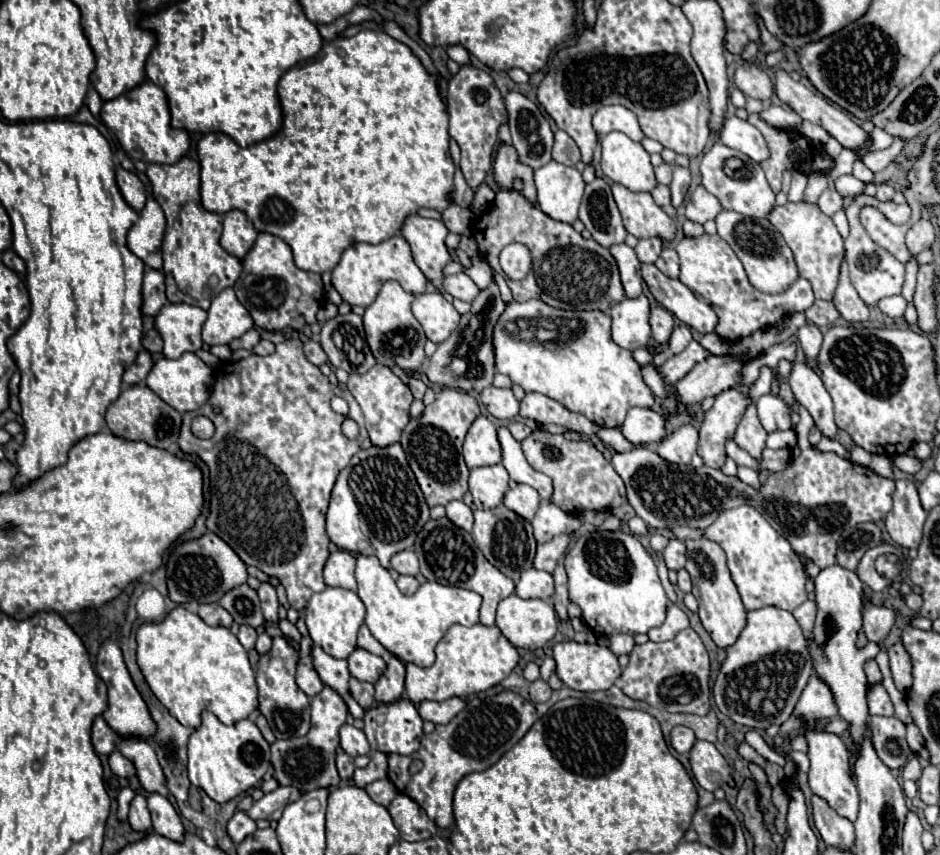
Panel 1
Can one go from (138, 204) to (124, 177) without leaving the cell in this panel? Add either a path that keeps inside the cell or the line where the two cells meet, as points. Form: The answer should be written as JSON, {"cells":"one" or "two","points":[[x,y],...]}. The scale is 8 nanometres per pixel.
{"cells":"one","points":[[135,188]]}

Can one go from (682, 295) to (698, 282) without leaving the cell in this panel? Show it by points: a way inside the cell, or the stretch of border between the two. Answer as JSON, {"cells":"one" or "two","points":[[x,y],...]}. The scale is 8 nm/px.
{"cells":"two","points":[[679,279],[698,298],[709,304],[718,315],[715,333]]}

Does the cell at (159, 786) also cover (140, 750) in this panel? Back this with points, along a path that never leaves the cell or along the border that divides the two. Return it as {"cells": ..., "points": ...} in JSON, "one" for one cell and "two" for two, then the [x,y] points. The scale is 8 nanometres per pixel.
{"cells":"one","points":[[158,778]]}

